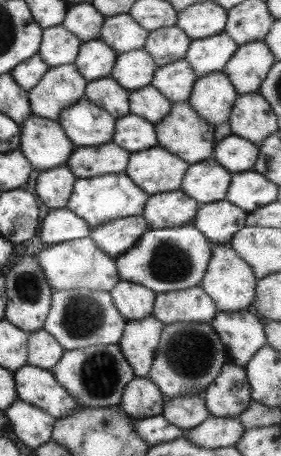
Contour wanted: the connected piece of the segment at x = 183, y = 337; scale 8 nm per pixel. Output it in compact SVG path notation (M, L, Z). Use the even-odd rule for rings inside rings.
M174 322L162 327L147 377L158 387L166 400L177 396L201 395L227 362L229 361L224 345L209 323Z

